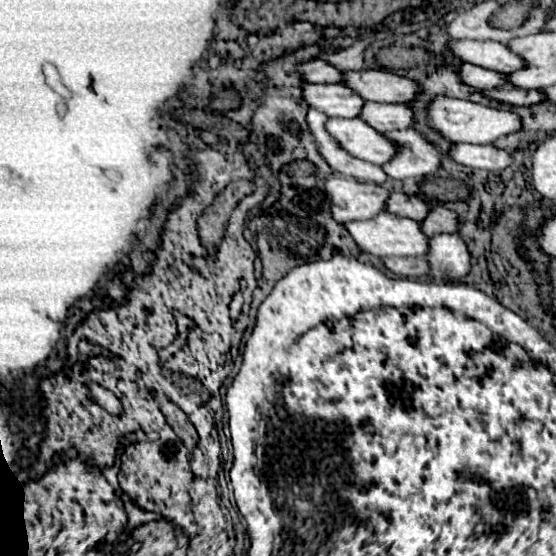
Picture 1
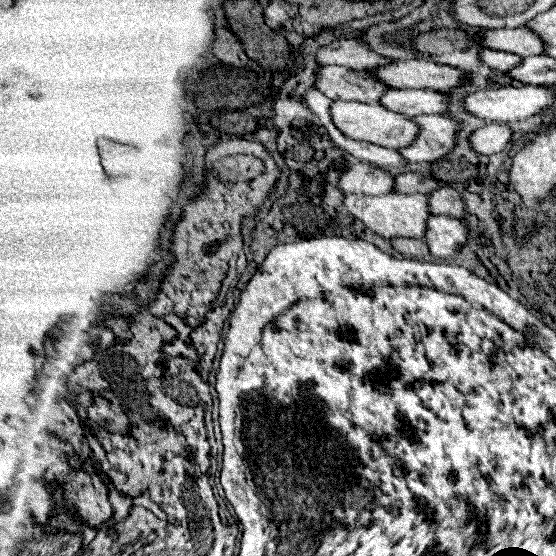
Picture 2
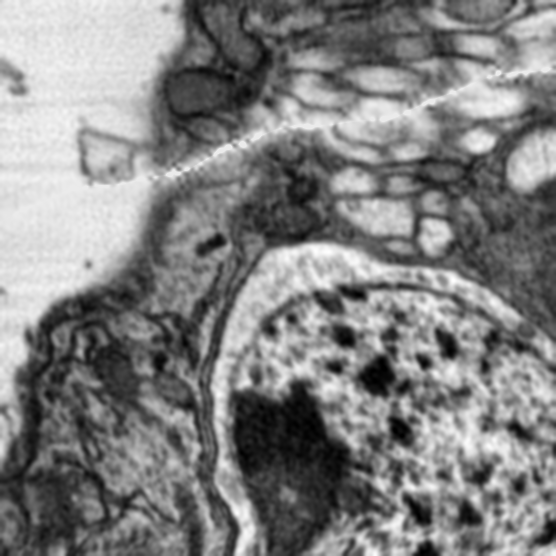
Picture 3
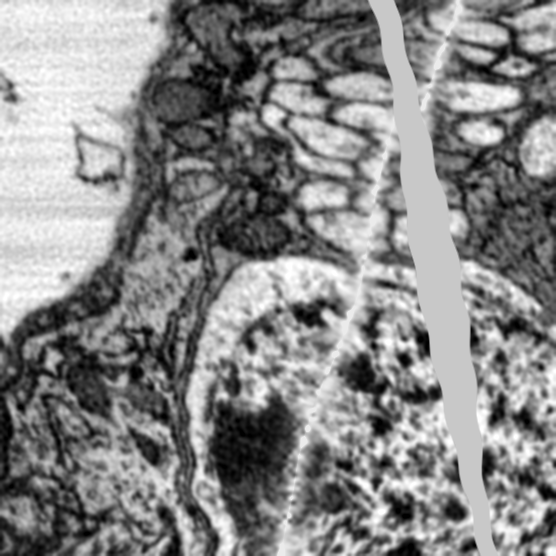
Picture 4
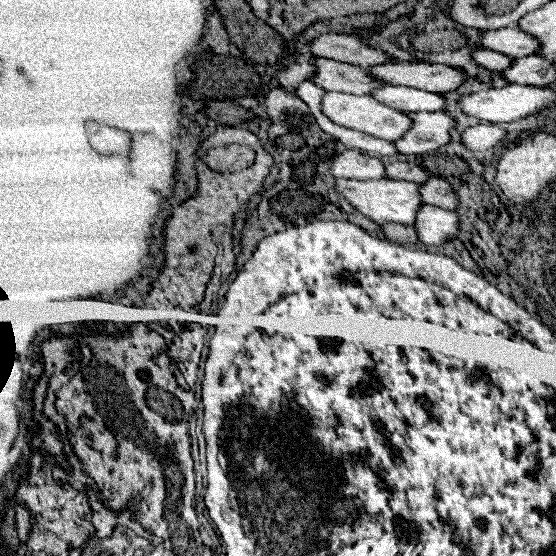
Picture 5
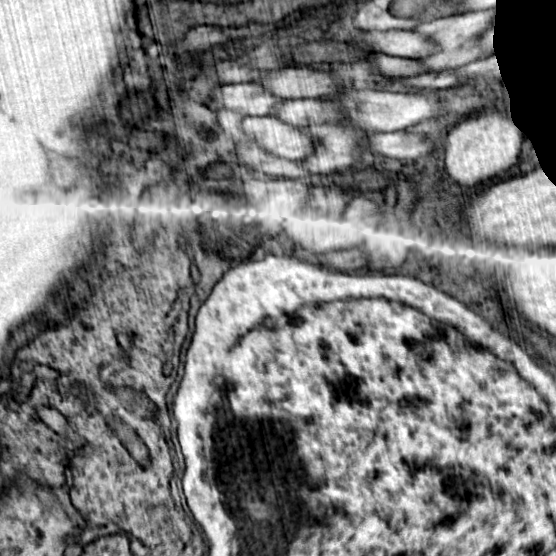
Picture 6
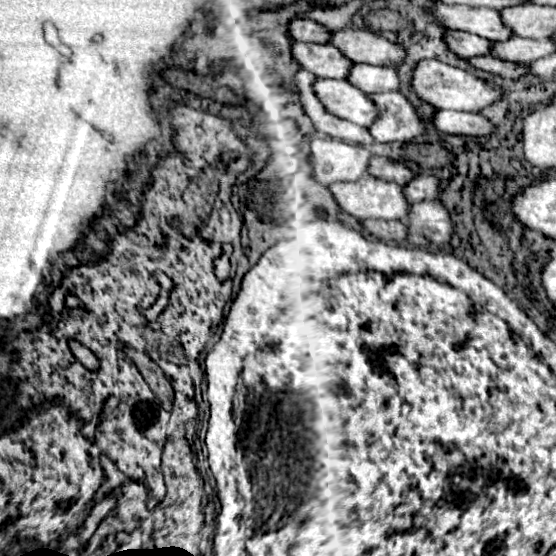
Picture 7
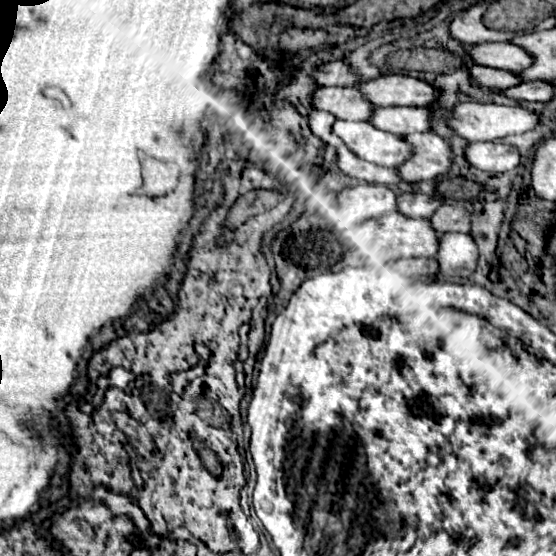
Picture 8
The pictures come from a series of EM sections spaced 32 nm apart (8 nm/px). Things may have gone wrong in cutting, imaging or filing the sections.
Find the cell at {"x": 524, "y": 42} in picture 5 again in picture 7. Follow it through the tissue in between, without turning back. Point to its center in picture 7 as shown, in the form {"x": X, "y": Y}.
{"x": 486, "y": 23}

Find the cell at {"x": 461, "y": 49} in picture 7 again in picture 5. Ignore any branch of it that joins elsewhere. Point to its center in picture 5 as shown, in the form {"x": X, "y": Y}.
{"x": 488, "y": 59}

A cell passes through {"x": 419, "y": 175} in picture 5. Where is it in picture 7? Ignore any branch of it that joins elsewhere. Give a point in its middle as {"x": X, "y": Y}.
{"x": 387, "y": 170}

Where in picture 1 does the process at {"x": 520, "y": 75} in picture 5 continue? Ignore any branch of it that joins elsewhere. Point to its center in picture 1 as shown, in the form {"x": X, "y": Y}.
{"x": 515, "y": 97}

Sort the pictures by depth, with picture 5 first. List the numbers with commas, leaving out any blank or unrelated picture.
5, 2, 3, 4, 8, 6, 1, 7

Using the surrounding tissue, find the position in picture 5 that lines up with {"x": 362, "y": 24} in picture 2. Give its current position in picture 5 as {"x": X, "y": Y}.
{"x": 348, "y": 19}

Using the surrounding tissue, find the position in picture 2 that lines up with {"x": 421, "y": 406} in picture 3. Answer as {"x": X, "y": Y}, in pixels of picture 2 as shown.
{"x": 428, "y": 405}

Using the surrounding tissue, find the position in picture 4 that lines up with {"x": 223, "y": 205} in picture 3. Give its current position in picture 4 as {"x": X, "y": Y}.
{"x": 194, "y": 219}

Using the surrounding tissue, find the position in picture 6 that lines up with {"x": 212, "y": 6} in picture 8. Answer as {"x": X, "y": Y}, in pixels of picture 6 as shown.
{"x": 119, "y": 7}

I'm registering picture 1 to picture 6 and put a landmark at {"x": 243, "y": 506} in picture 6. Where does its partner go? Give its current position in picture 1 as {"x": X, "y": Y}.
{"x": 289, "y": 502}

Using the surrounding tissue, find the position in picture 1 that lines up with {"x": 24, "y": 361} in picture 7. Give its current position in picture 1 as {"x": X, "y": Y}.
{"x": 44, "y": 405}

